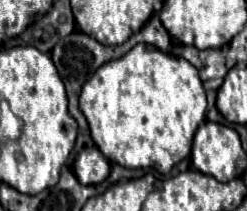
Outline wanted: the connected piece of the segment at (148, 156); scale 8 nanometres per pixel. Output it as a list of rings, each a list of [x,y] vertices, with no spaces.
[[[139,43],[125,57],[101,65],[95,75],[83,85],[79,95],[79,109],[89,123],[91,137],[109,163],[127,169],[149,169],[168,174],[173,165],[191,153],[191,141],[205,119],[207,99],[197,69],[183,57],[173,57],[153,45]]]

